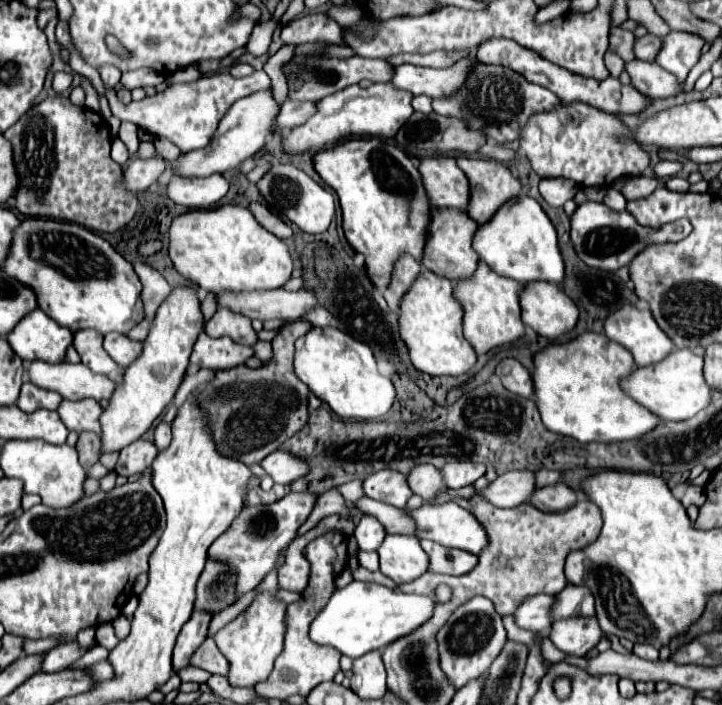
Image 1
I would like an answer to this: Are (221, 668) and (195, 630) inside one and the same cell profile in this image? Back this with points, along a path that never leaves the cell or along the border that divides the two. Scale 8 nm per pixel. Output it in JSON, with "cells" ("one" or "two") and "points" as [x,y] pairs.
{"cells":"two","points":[[190,664],[191,658],[199,649],[199,646],[201,646],[201,644],[208,638]]}

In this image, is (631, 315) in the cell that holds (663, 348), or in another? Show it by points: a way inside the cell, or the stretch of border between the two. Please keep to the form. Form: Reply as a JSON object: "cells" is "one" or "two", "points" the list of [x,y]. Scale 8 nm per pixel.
{"cells":"one","points":[[646,332]]}

